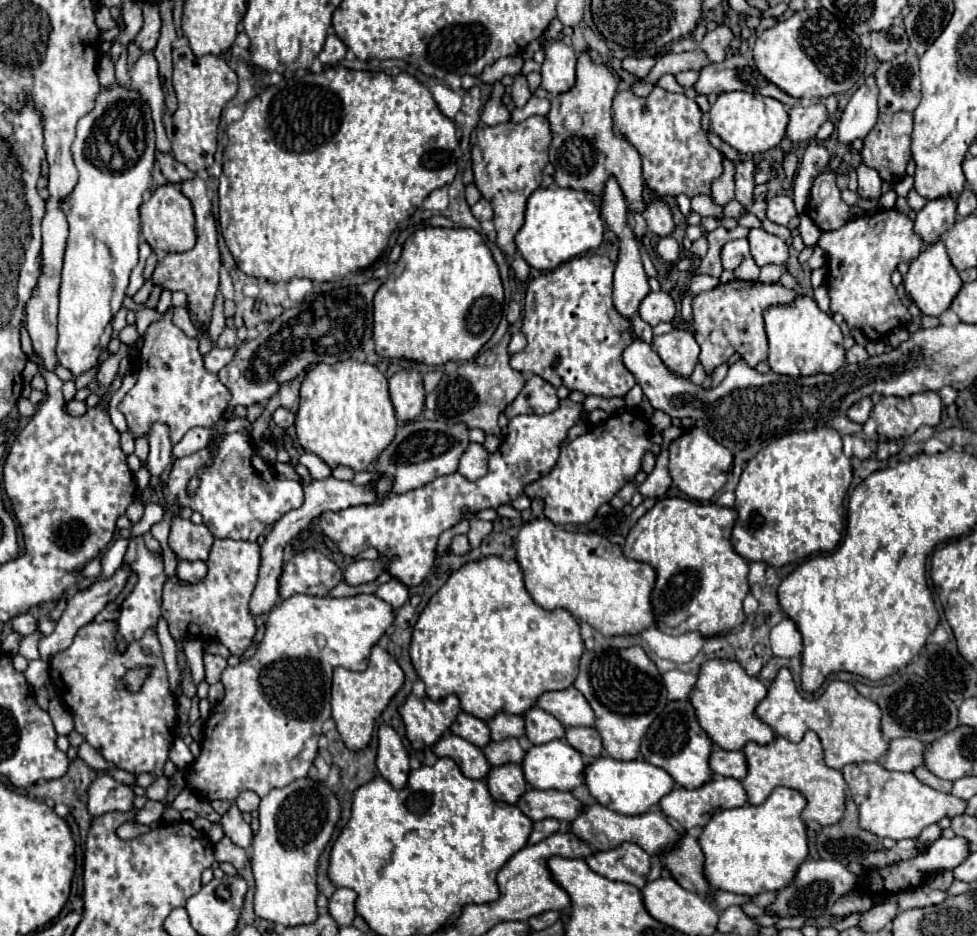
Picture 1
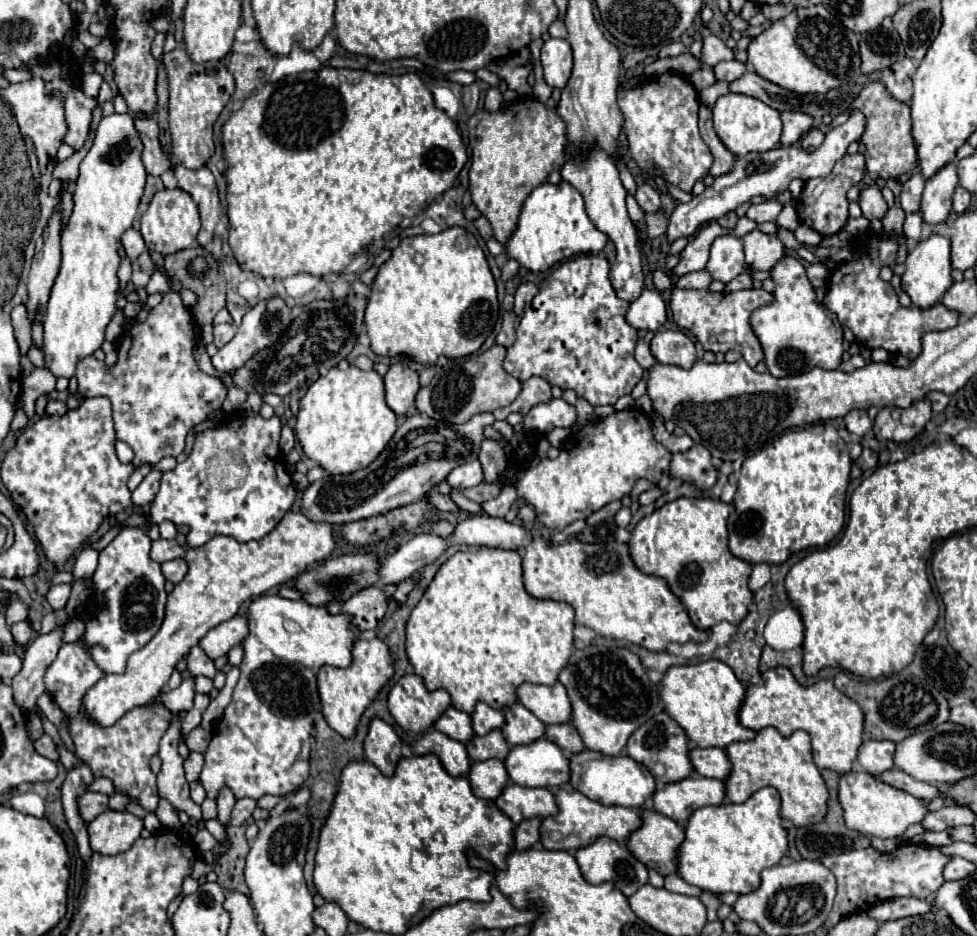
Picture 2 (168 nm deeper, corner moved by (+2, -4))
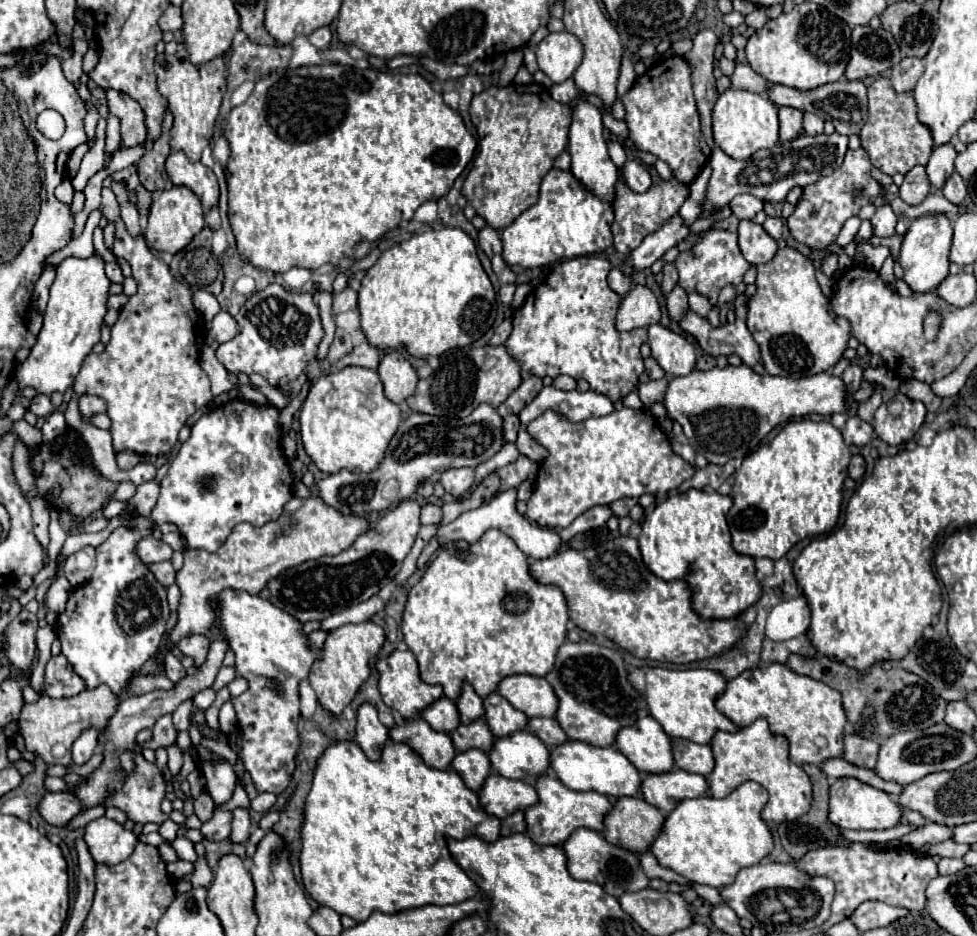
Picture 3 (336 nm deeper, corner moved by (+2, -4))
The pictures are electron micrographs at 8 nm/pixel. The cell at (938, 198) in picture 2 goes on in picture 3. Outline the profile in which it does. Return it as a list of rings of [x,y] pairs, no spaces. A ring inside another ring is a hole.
[[[943,144],[943,146],[937,146],[933,148],[933,154],[927,162],[927,176],[929,176],[929,182],[931,182],[931,188],[943,188],[943,182],[955,172],[955,162],[957,158],[957,152],[951,144]]]

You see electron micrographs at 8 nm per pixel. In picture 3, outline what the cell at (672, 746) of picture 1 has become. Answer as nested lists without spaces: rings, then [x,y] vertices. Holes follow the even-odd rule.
[[[651,716],[621,728],[615,744],[641,772],[659,774],[659,770],[671,770],[675,766],[671,738]]]

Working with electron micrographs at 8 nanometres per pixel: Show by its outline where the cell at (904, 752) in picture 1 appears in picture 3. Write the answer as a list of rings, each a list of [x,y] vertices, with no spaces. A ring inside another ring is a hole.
[[[847,730],[845,734],[845,760],[861,766],[861,768],[873,768],[879,756],[879,744],[873,738],[863,738],[855,734],[855,730]]]

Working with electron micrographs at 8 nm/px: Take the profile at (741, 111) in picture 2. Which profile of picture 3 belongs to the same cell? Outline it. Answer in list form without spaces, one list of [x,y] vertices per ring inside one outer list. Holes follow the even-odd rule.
[[[729,88],[717,98],[713,108],[713,138],[727,156],[737,160],[745,160],[761,148],[771,148],[779,140],[777,106],[759,94]]]

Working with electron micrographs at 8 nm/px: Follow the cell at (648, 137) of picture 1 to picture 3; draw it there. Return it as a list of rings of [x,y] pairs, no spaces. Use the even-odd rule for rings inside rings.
[[[669,56],[661,64],[649,68],[635,80],[633,88],[621,96],[621,102],[627,112],[625,122],[635,146],[667,162],[677,182],[691,184],[707,164],[711,148],[705,144],[705,138],[699,130],[699,114],[695,108],[691,68],[687,60],[681,56]]]

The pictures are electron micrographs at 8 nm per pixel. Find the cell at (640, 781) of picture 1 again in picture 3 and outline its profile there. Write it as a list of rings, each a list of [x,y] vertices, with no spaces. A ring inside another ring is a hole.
[[[567,740],[561,746],[555,746],[551,750],[551,768],[557,772],[559,780],[579,792],[599,792],[611,798],[623,798],[623,796],[637,796],[639,794],[639,778],[641,772],[615,748],[597,748],[585,742]]]

